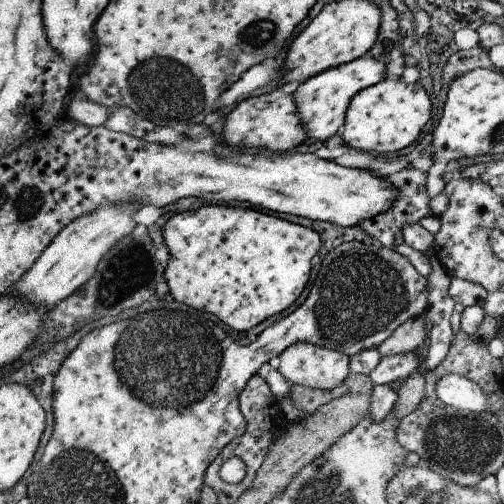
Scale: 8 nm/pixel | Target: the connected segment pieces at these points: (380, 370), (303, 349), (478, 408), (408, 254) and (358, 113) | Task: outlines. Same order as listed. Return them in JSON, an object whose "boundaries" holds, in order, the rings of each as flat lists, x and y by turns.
{"boundaries":[[[415,352,399,354,399,356,383,356,377,368,369,374,373,386,401,386,413,372,421,372,421,362]],[[293,344,277,356,279,372,289,384,301,384,319,390,341,386,349,370,349,356,315,344]],[[445,374,437,382,435,394,441,404,453,406,457,410,467,410,467,412,475,412,475,414,485,412,485,410,493,412,491,406,487,406,481,388,459,374]],[[401,170,401,172,389,174,389,176,381,176,381,178,383,178,383,180,389,180,389,182,399,190,399,194,397,194,397,198,395,198,395,204,393,204,393,208,389,208,385,214,379,214,379,216,375,216,375,218,371,218,371,220,365,220,365,222,361,222,361,224,357,224,357,226,361,226,361,230,367,232,371,238,379,240,379,242,381,242,381,248,395,250,395,252,399,252,401,256,405,256,405,258,417,268,417,272,427,278,427,274,429,274,429,270,431,270,429,256,425,256,425,254,417,252,415,248,407,246,405,240,403,240,403,234,401,234,405,226,417,224,419,220,431,216,431,210,429,210,429,206,427,206,429,196,427,196,427,190,425,190,425,182,427,182,427,180,425,180,425,172,421,172,421,170]],[[383,78,375,86,361,90,357,96,351,98,339,136,353,150,381,156,385,152,397,152,413,144,429,116,431,102,419,82,405,84,399,78]]]}

